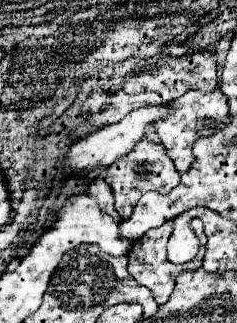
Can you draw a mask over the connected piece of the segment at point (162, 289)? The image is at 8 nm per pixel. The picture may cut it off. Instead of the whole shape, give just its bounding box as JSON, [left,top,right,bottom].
[128,218,206,305]

